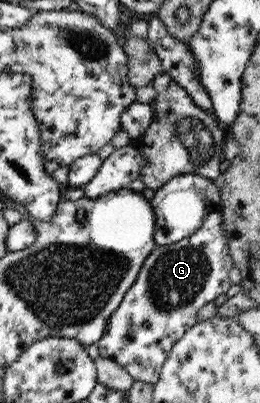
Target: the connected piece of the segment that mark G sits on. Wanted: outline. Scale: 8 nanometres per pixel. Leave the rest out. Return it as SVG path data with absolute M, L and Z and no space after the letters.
M220 211L208 214L204 224L192 236L174 244L157 245L144 261L134 284L126 291L119 307L110 317L105 333L98 341L99 356L111 358L123 366L135 380L155 385L174 343L197 323L198 310L230 288L229 274L234 267Z

